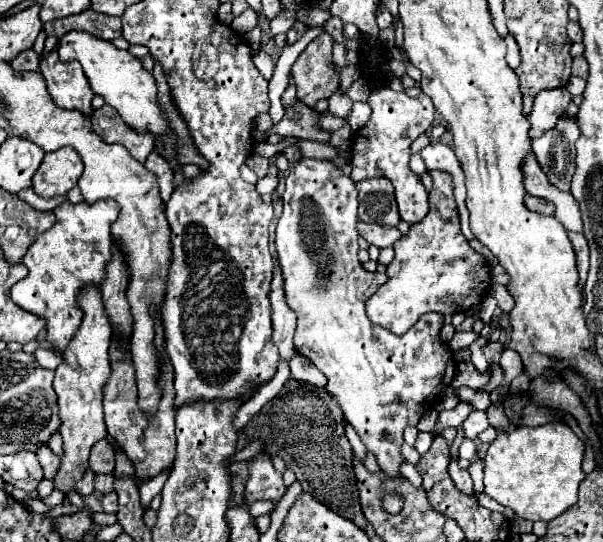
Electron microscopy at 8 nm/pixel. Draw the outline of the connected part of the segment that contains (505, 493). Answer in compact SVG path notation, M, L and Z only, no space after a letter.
M550 422L536 428L516 426L512 432L500 432L498 438L488 446L484 456L484 492L502 506L512 508L520 518L532 522L536 520L550 522L552 518L560 516L564 510L574 506L578 500L578 486L586 478L582 470L584 452L586 452L584 442L564 422Z

